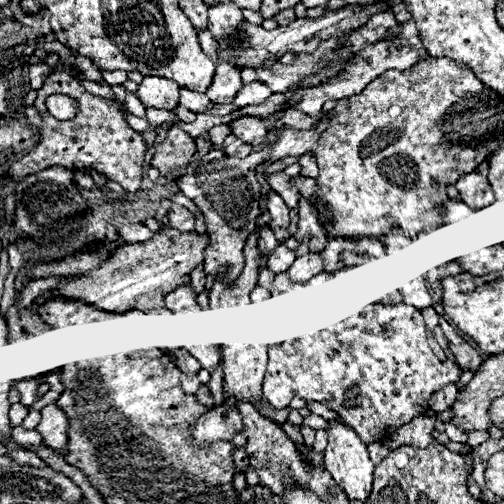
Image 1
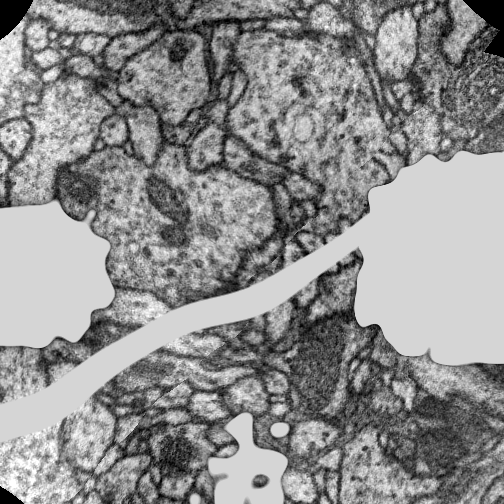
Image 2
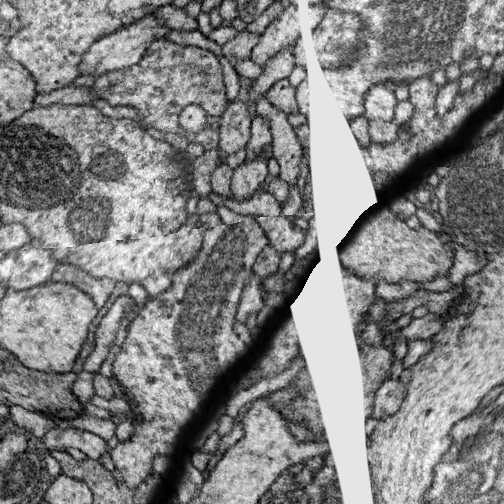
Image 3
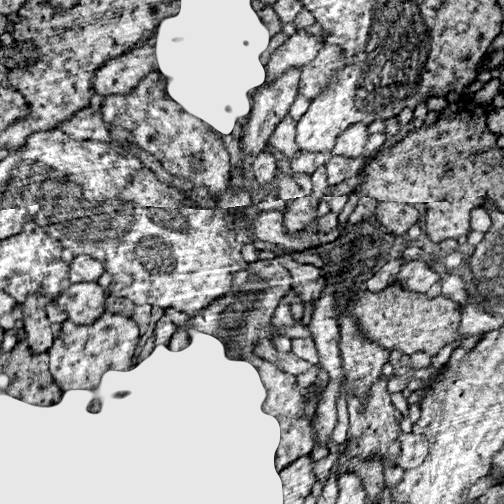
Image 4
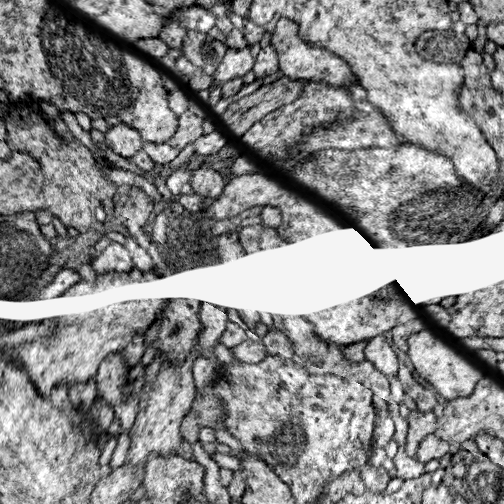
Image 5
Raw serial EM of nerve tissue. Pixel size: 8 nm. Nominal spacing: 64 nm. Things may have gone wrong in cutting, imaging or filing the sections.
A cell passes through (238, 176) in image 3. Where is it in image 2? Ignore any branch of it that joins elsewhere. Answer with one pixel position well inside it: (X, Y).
(249, 398)

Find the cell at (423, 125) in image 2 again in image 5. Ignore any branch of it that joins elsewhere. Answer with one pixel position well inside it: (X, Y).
(166, 481)

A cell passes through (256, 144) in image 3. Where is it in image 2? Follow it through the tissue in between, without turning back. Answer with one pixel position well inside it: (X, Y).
(207, 405)

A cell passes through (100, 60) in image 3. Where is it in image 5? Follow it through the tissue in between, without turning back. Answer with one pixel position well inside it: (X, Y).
(293, 60)

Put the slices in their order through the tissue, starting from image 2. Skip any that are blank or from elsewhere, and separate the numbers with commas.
2, 1, 5, 4, 3

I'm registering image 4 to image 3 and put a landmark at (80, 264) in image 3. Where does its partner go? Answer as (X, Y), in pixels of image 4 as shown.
(122, 293)

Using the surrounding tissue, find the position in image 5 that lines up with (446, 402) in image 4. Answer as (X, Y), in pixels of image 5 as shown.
(63, 463)

